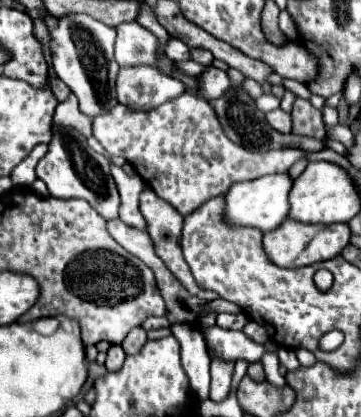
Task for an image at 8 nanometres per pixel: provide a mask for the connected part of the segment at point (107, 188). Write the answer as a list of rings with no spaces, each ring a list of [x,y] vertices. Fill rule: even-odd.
[[[53,129],[49,151],[37,165],[37,177],[45,181],[49,193],[57,199],[85,199],[89,201],[89,205],[93,205],[93,209],[97,209],[97,213],[105,221],[119,217],[121,201],[117,185],[109,171],[109,161],[105,155],[99,155],[89,149],[87,139],[75,129]]]

